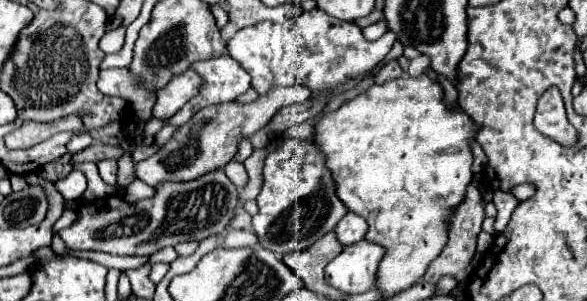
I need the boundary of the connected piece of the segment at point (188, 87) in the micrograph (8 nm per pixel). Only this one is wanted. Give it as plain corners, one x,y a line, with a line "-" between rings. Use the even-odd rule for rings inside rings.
192,68
182,74
174,74
164,88
156,90
158,100
154,106
154,116
160,120
174,116
200,90
202,90
202,78

